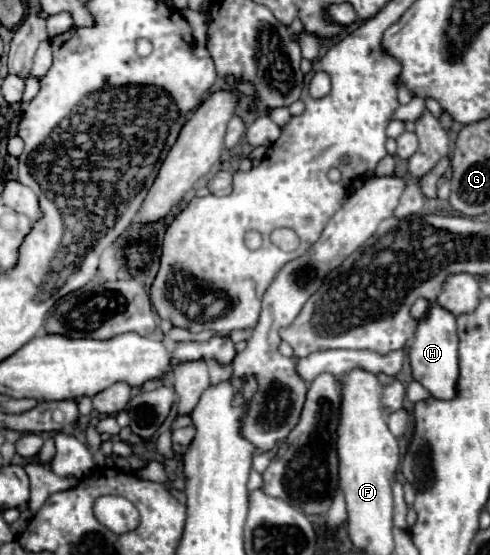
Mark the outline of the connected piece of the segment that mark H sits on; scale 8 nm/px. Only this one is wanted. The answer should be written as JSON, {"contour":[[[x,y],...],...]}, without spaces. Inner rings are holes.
{"contour":[[[419,298],[413,304],[411,314],[417,320],[415,340],[411,342],[411,348],[409,348],[413,378],[421,382],[433,396],[441,400],[449,400],[449,396],[453,396],[453,384],[457,384],[457,368],[459,368],[455,316],[443,306],[439,306],[439,302],[427,300],[427,298]]]}

